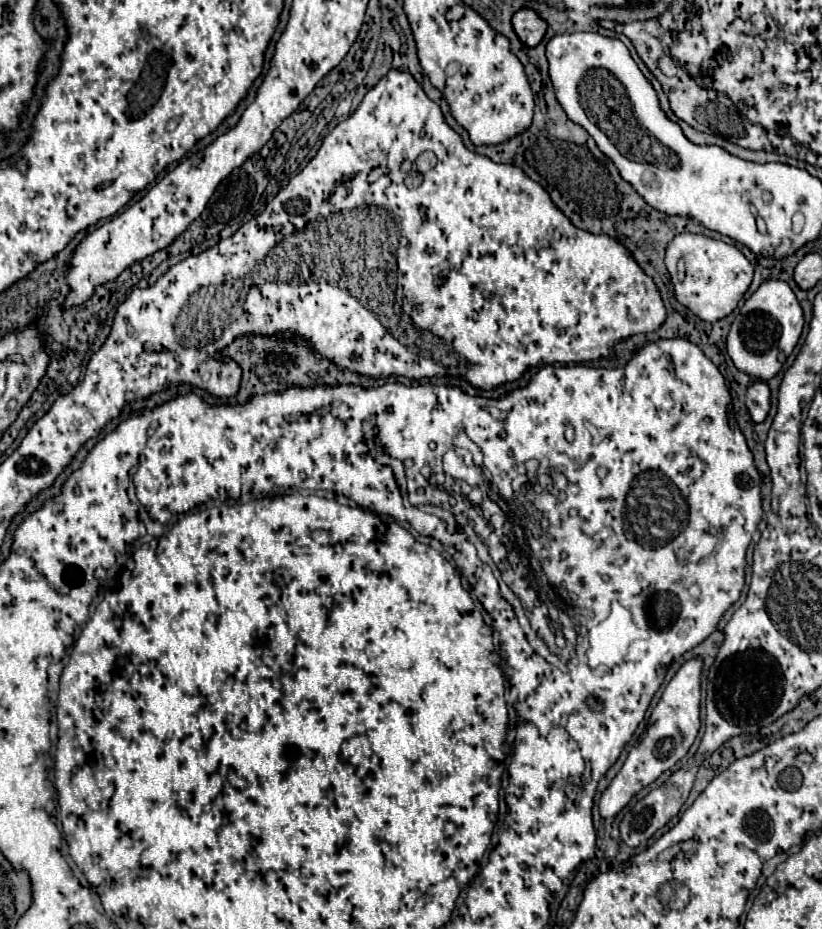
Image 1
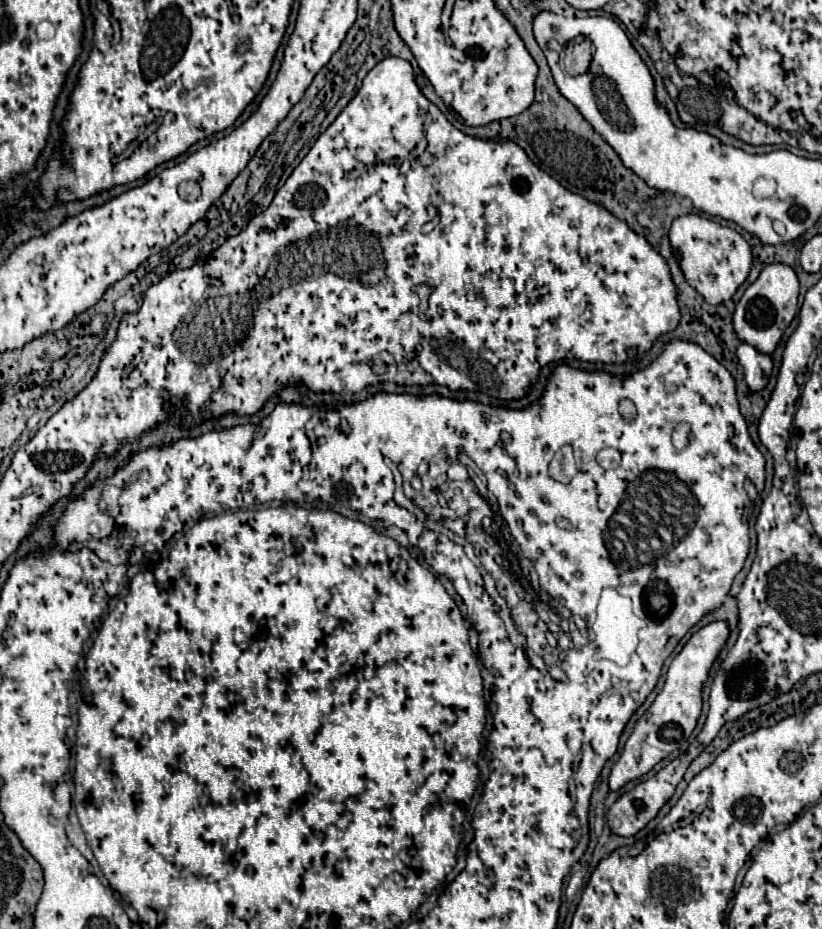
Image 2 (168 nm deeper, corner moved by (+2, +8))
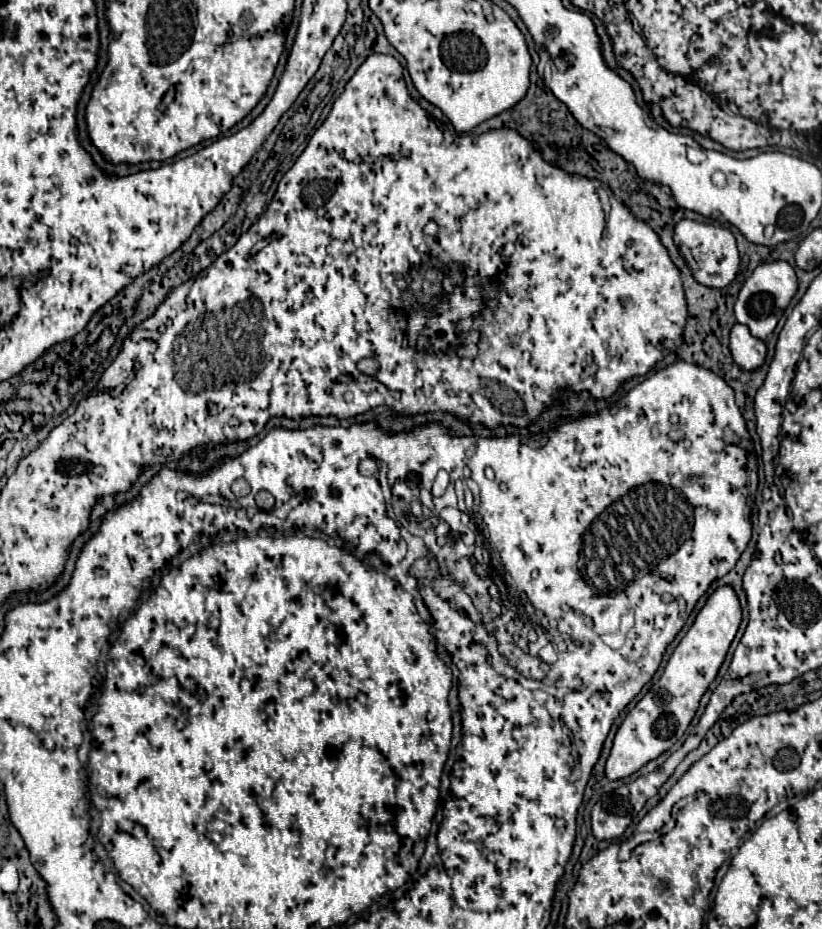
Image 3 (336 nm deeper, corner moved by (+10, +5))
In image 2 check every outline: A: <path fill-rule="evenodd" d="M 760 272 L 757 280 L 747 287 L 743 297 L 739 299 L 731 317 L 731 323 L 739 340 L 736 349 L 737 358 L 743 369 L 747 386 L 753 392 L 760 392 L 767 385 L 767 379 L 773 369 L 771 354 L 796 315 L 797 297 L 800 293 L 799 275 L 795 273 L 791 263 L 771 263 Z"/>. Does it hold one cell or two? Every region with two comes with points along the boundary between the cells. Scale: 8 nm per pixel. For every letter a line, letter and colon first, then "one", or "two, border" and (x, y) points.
A: two, border (739, 341), (749, 342), (758, 350), (770, 354)

